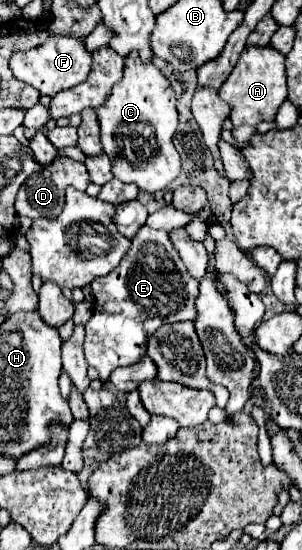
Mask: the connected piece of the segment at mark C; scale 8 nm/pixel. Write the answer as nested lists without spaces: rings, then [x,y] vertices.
[[[136,52],[126,58],[124,78],[112,88],[108,102],[96,108],[104,154],[112,160],[112,174],[132,182],[146,192],[162,192],[180,174],[180,154],[172,138],[178,126],[176,98],[170,82],[152,64],[142,62]]]

